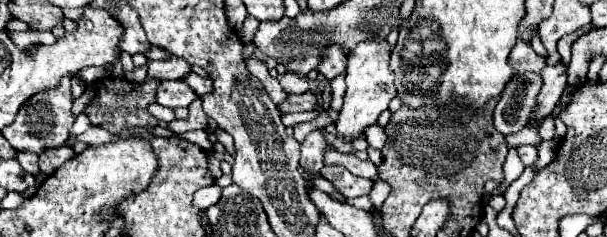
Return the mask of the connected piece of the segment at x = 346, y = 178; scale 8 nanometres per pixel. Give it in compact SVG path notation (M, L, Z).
M324 166L320 174L332 182L332 186L344 196L344 198L356 198L366 196L372 190L372 180L354 176L344 166Z

